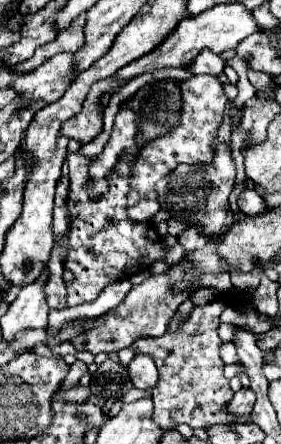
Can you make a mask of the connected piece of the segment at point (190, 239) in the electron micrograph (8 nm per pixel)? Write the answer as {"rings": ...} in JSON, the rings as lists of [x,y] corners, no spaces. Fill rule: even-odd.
{"rings":[[[192,226],[192,228],[186,228],[186,230],[178,236],[178,242],[186,248],[186,252],[192,252],[192,250],[204,248],[204,246],[208,244],[208,236],[206,236],[202,230],[198,232],[196,226]]]}

